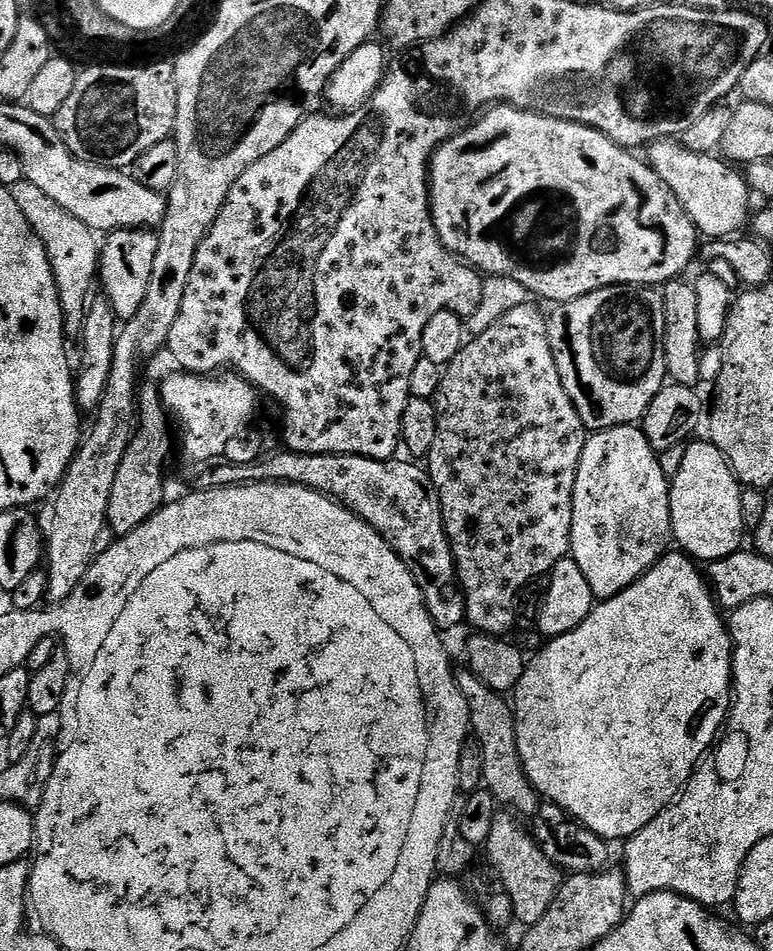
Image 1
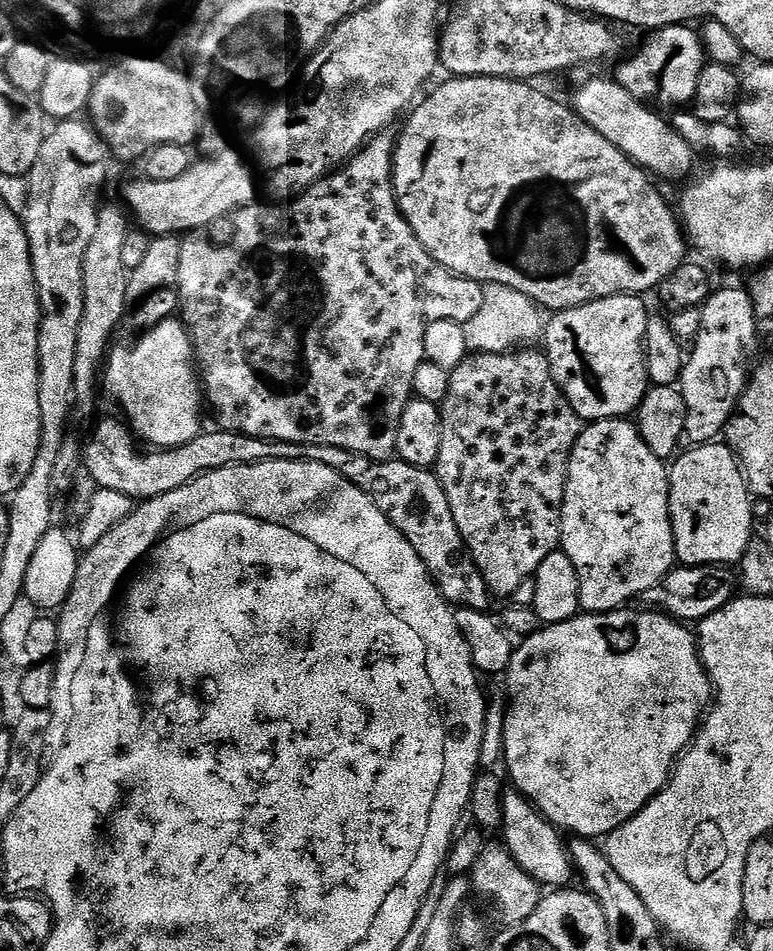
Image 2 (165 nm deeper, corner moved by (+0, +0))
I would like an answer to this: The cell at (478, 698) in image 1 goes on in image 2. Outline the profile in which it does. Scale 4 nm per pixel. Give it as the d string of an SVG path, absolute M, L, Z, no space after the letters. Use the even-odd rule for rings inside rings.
M515 790L503 793L501 808L501 829L502 835L504 834L502 843L514 858L514 862L518 862L518 866L526 874L533 876L541 886L549 884L547 887L552 890L569 887L574 880L574 869L568 858L565 841L560 841L561 833L556 825L549 822L521 792Z

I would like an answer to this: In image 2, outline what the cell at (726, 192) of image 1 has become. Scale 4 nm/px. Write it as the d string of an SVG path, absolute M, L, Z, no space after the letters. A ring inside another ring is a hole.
M615 79L608 80L588 80L570 99L571 107L583 118L584 121L593 128L606 142L618 146L622 154L626 154L632 161L647 170L653 177L665 176L666 179L672 180L675 176L680 176L683 172L688 172L692 168L692 156L694 149L690 147L682 137L674 131L671 123L664 120L656 112L651 112L651 107L646 106L645 101L636 100L629 94L621 84L616 83Z

